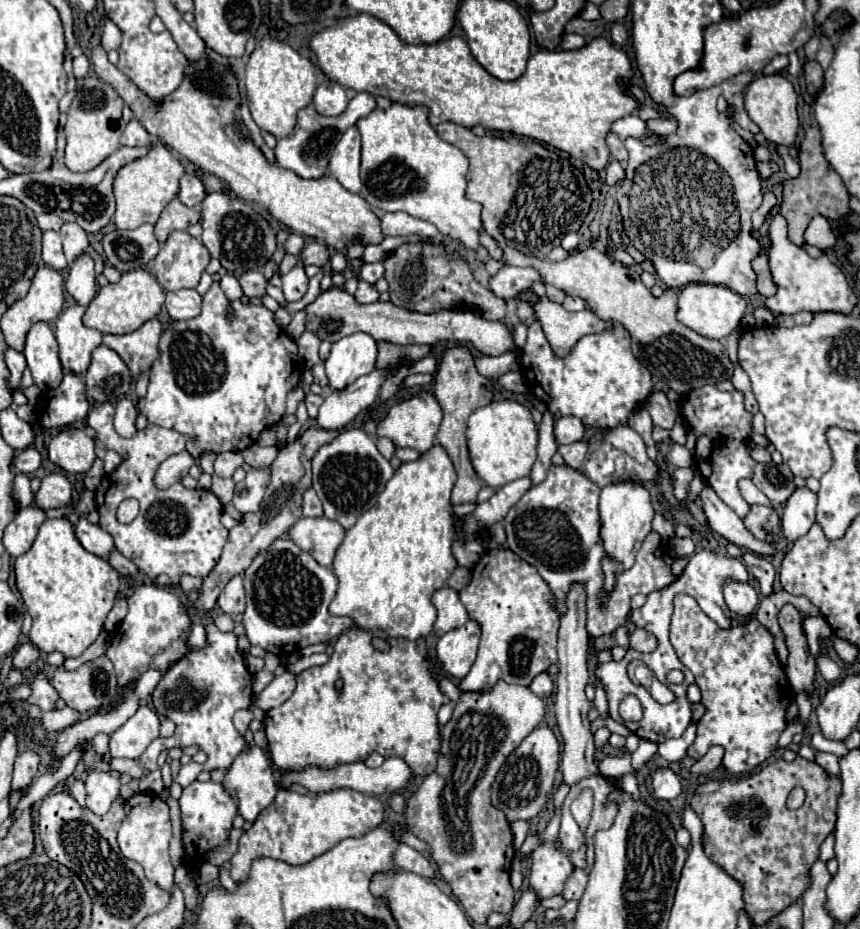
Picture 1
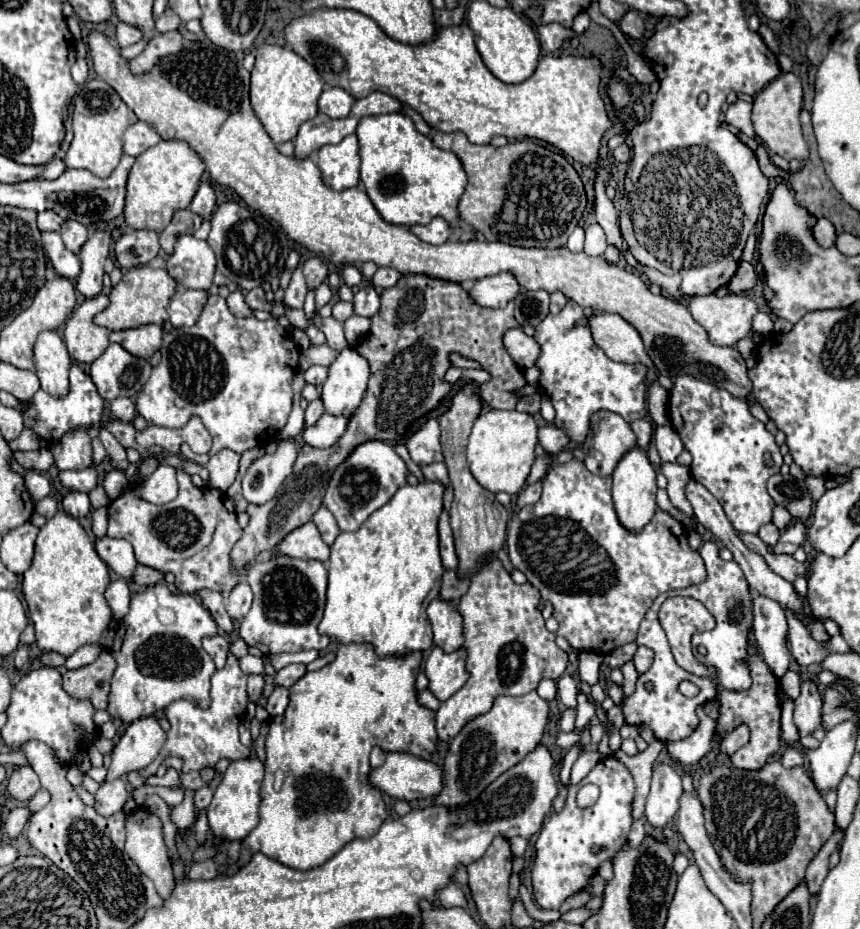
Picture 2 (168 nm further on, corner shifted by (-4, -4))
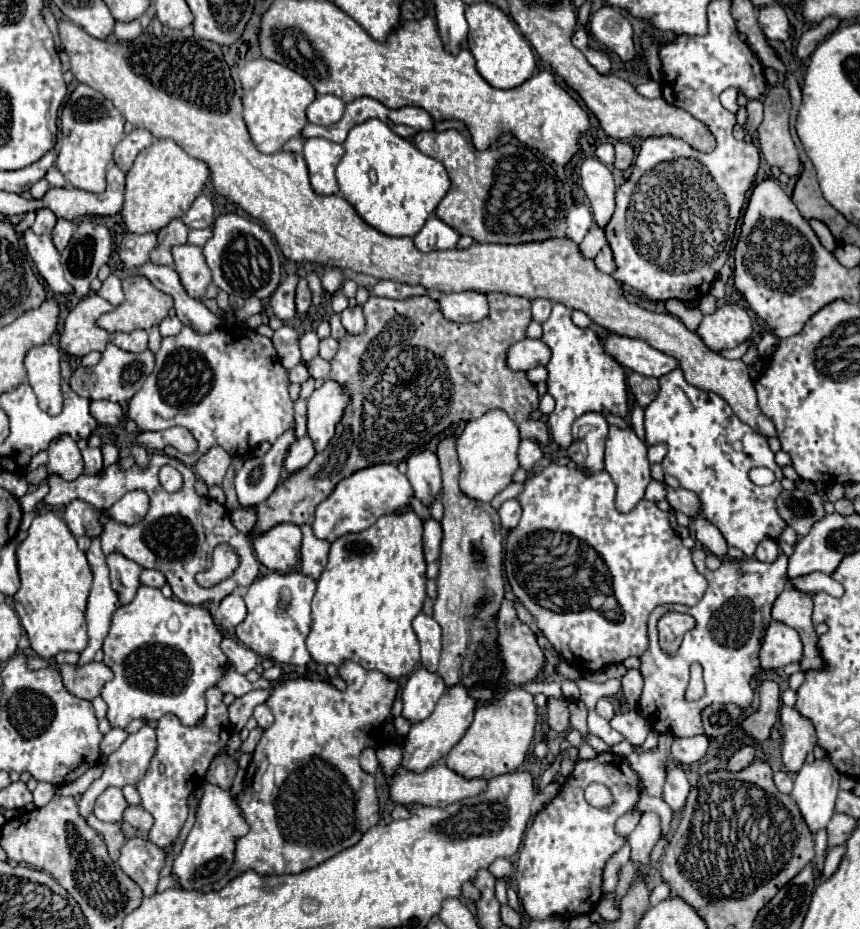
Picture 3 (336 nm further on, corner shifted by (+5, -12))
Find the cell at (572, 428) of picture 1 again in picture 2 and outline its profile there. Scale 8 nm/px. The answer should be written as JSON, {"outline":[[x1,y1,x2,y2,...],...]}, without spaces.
{"outline":[[554,424,540,428,538,430,538,440,544,446,544,450,548,454,552,454,552,456,556,456,558,452,562,452,568,446,568,442,570,442,568,434,562,428,556,428]]}

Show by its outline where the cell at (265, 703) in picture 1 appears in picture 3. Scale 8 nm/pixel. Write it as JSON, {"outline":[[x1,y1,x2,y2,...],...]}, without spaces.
{"outline":[[259,704,259,706,255,708,255,712,253,712,253,718,257,720,259,728,263,728,263,730,267,730,267,728,273,724,273,714,271,714,271,710,267,708,267,704]]}

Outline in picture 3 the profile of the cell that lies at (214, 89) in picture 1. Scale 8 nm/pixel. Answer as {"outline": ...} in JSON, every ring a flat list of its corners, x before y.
{"outline":[[67,18,57,20,59,38,63,42,63,50,67,52,71,60,71,72,73,76,107,96,115,108,125,116,127,122,131,122,137,128,147,128,155,138,171,138,177,142,189,156,199,158,209,164,211,178,215,190,239,204,249,216,257,218,277,240,281,252,295,262,315,262,321,266,337,266,347,268,353,272,369,274,379,280,395,280,403,284,421,284,427,290,437,292,501,292,511,296,525,296,529,300,535,298,547,298,551,302,565,304,571,310,585,312,595,324,605,328,611,334,627,336,627,338,639,338,645,340,649,346,673,356,679,360,679,366,685,374,685,380,701,390,719,394,743,420,749,424,755,432,773,438,777,436,775,424,761,412,757,404,757,392,755,384,749,378,749,366,743,360,727,360,719,356,717,352,711,352,703,340,685,328,685,324,673,316,673,314,659,314,645,310,637,304,627,302,623,296,621,286,617,280,605,272,601,272,593,260,583,258,579,244,567,238,555,238,555,240,543,240,539,244,479,244,475,242,469,248,453,248,453,250,433,250,433,252,421,252,413,244,413,238,393,238,387,234,381,234,373,226,369,226,365,220,359,218,359,214,353,210,353,206,343,196,319,196,309,184,307,176,307,164,303,160,303,154,295,152,275,152,275,154,261,154,255,144,249,138,249,132,243,124,241,112,241,98,235,94,233,80,229,74,229,66,223,60,221,48,217,44,211,44,203,38,183,38,179,32,171,32,163,38,157,38,155,34,141,34,135,42,105,42,95,40,87,36,77,24,71,24]]}

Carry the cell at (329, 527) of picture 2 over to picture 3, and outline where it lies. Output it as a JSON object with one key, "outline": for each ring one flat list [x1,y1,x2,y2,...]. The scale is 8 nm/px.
{"outline":[[301,526,303,530,303,544,301,544,301,568,305,576,311,576,313,580,319,580,319,574,323,572,327,564,327,552,329,552,329,542,319,540,313,536,311,526]]}

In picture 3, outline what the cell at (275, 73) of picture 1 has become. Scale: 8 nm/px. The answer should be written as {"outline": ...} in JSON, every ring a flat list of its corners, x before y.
{"outline":[[257,58,257,60,251,60,247,64,241,66,239,70,239,80,241,80,241,86,245,90,243,94,243,122,249,130,249,136,253,140,253,144,257,146,259,152,265,152,265,154,273,154,277,150,281,150,281,146,293,138,293,136,299,136,301,130,305,128,307,124,307,116,305,116,305,110,307,106,315,100,315,88,303,78,299,76,297,72,293,72,291,68,283,66,283,64,277,64,273,60,267,60,267,58]]}

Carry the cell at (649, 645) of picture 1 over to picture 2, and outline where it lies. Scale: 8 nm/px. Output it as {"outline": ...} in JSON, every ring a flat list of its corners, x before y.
{"outline":[[638,646,636,654,634,654,634,666,636,666,636,670,638,670,640,674,650,668,652,660,654,660,654,652,652,652,648,646]]}

